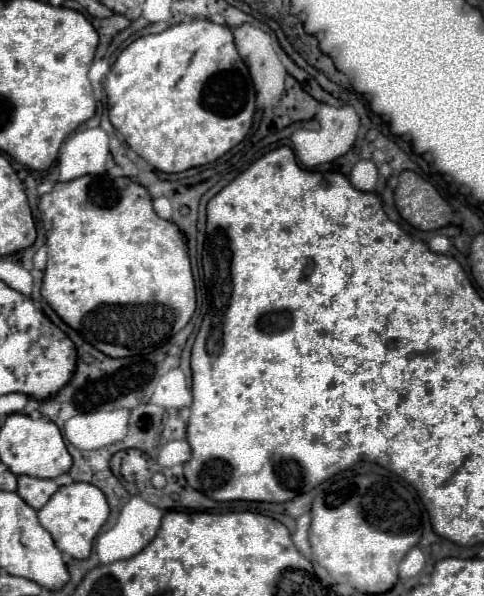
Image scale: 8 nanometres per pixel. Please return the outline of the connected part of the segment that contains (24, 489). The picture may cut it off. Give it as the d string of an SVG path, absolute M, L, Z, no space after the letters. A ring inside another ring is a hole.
M27 475L17 477L17 495L33 509L41 509L55 491L57 485L53 479L35 479Z

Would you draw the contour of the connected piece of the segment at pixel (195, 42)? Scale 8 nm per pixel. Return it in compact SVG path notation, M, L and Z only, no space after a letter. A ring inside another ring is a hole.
M183 21L157 35L133 41L119 53L103 85L111 125L135 153L163 173L179 173L213 163L247 135L255 115L255 89L235 49L233 33L229 27L213 21Z

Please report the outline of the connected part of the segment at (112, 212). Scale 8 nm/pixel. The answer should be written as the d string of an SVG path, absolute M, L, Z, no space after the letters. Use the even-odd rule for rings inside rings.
M87 175L79 177L67 183L55 183L53 191L43 195L39 199L43 226L46 229L46 247L49 249L49 259L44 270L43 287L41 295L51 305L51 309L69 325L73 327L87 343L91 343L101 353L107 353L109 357L131 357L131 355L143 355L153 353L155 349L163 347L175 333L179 333L195 313L195 283L191 270L189 253L187 253L187 239L179 231L179 227L171 221L161 219L151 203L151 197L147 189L129 177L111 177L111 175Z

